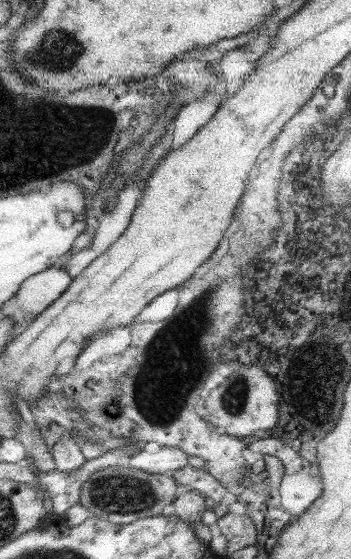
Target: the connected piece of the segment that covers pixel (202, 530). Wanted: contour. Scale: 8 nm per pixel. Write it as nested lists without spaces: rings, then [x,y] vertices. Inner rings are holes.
[[[187,491],[182,495],[176,495],[176,498],[169,507],[164,509],[164,514],[172,514],[178,516],[184,521],[187,521],[191,525],[196,525],[196,536],[198,540],[202,540],[202,543],[208,542],[211,538],[211,532],[208,532],[206,526],[202,526],[201,516],[204,510],[210,507],[210,502],[204,497],[194,491]]]

